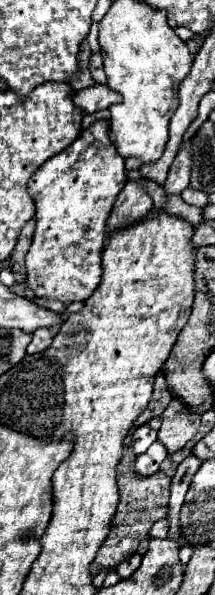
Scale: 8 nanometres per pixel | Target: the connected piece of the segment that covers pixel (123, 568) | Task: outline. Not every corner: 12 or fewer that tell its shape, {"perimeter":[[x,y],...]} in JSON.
{"perimeter":[[131,554],[117,566],[121,578],[129,578],[139,564],[141,554]]}

